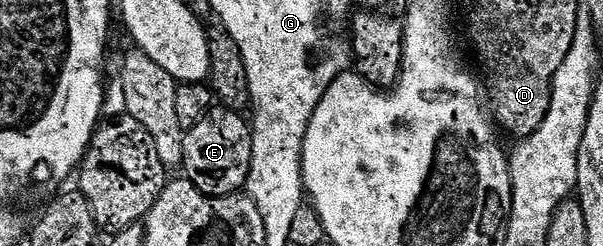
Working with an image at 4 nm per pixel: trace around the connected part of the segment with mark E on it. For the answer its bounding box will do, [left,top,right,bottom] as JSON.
[184,107,253,197]

